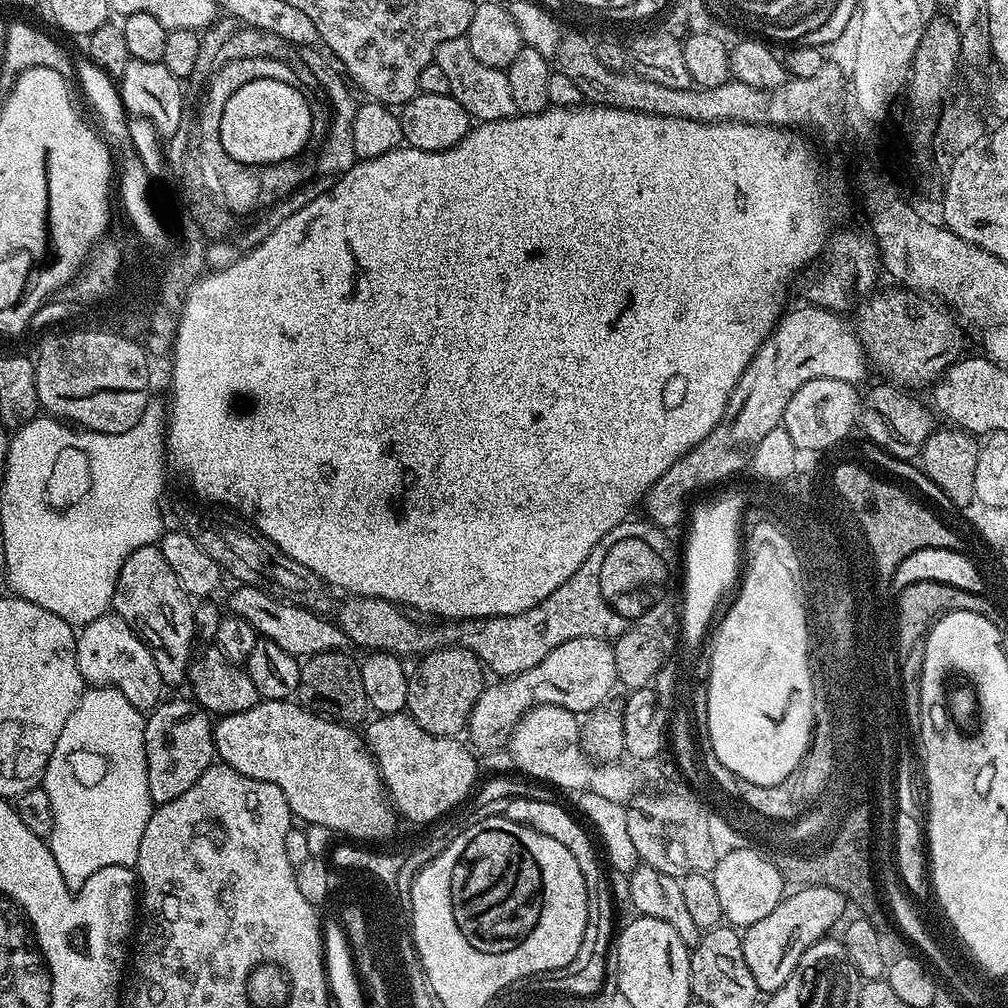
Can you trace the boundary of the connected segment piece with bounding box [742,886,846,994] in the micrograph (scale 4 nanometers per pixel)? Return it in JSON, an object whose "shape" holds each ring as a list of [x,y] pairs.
{"shape":[[[801,887],[796,893],[785,895],[766,918],[758,918],[749,928],[742,932],[742,954],[746,954],[746,966],[750,966],[750,974],[754,974],[754,982],[761,993],[777,992],[796,972],[798,962],[814,942],[825,939],[829,935],[827,926],[830,923],[839,925],[844,912],[846,897],[828,887]]]}

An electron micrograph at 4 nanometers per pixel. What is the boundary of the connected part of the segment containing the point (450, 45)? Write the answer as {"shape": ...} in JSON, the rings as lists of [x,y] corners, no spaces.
{"shape":[[[464,36],[450,38],[436,47],[434,62],[442,69],[442,75],[450,82],[449,96],[453,96],[473,121],[489,124],[495,120],[508,120],[517,115],[514,98],[510,94],[510,82],[505,69],[482,66],[470,51]]]}

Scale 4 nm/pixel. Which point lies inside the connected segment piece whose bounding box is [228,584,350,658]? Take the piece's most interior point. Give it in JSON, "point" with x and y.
{"point":[302,633]}

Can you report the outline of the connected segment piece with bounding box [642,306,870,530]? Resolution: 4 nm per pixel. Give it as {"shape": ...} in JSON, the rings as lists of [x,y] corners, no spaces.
{"shape":[[[803,306],[787,313],[777,324],[774,331],[746,366],[738,386],[728,399],[724,418],[718,426],[696,448],[691,448],[654,486],[644,494],[642,508],[645,508],[647,519],[657,528],[672,530],[672,527],[684,516],[683,500],[699,488],[708,488],[711,484],[720,484],[731,478],[735,472],[749,467],[754,450],[770,430],[779,426],[784,416],[786,402],[806,382],[815,376],[834,378],[853,386],[870,372],[870,361],[864,355],[864,345],[854,331],[851,323],[844,321],[839,312],[828,308]]]}

